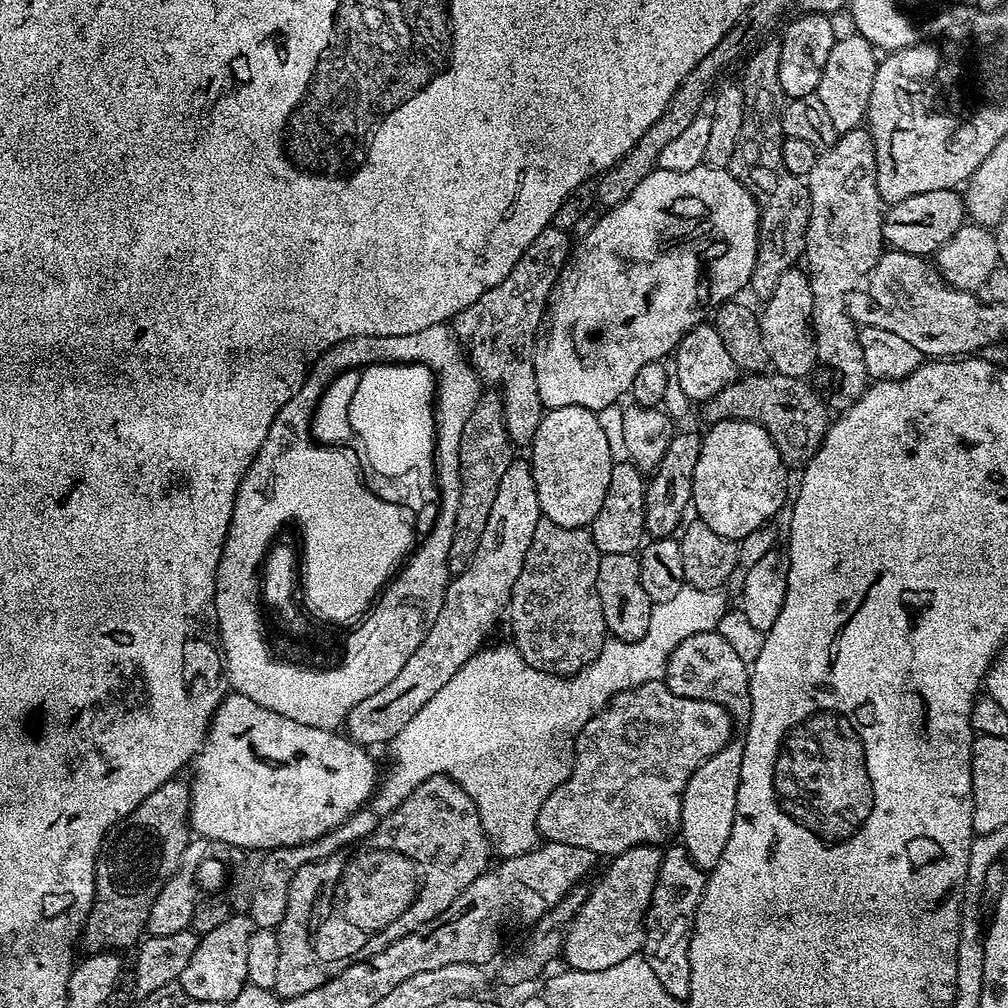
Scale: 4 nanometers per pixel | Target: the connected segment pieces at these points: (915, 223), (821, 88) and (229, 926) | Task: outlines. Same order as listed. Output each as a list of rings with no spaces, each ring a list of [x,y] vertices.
[[[930,190],[926,194],[914,194],[902,202],[891,205],[884,217],[884,239],[897,252],[909,252],[915,256],[931,257],[965,223],[964,197],[959,191]]]
[[[859,34],[837,40],[830,50],[830,58],[826,58],[822,82],[818,82],[815,95],[819,96],[822,106],[826,106],[826,114],[830,114],[830,119],[834,121],[837,134],[849,132],[865,123],[870,94],[874,90],[877,63],[877,49],[873,48],[866,37]]]
[[[230,914],[222,926],[203,933],[196,941],[194,954],[186,962],[179,983],[188,1000],[198,1002],[226,1002],[238,998],[238,994],[248,984],[246,974],[246,950],[254,931],[252,920],[246,914]]]

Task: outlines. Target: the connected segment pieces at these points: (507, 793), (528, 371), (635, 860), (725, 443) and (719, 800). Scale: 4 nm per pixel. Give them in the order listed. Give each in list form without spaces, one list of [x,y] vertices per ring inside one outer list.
[[[684,585],[682,590],[678,590],[678,594],[670,598],[669,601],[653,605],[649,629],[646,630],[646,634],[641,639],[632,643],[626,643],[616,637],[605,639],[598,657],[594,658],[590,665],[566,679],[562,676],[556,676],[552,672],[539,672],[534,666],[530,666],[524,661],[522,654],[518,654],[518,650],[511,643],[498,644],[494,648],[491,648],[491,646],[481,648],[466,661],[462,666],[462,670],[458,670],[458,674],[454,674],[454,678],[450,678],[450,682],[446,682],[446,686],[442,686],[442,690],[438,690],[438,694],[434,694],[434,698],[430,698],[430,702],[426,702],[426,706],[422,706],[422,710],[418,714],[414,714],[414,718],[410,718],[410,722],[406,722],[406,726],[402,726],[402,730],[398,730],[398,734],[387,745],[386,751],[388,751],[389,758],[393,760],[393,764],[389,766],[388,773],[385,776],[383,773],[376,791],[372,794],[370,801],[372,812],[377,818],[389,816],[394,810],[398,810],[398,806],[402,806],[405,798],[412,794],[418,785],[426,782],[426,778],[448,776],[455,784],[462,786],[462,790],[466,790],[466,794],[470,794],[470,798],[476,803],[484,832],[488,835],[488,842],[492,845],[495,855],[500,858],[507,858],[518,854],[526,854],[541,843],[542,837],[536,825],[538,810],[542,810],[542,802],[546,802],[546,798],[550,793],[558,786],[562,786],[562,782],[566,782],[566,778],[571,774],[572,762],[576,759],[576,739],[586,726],[586,722],[596,715],[601,708],[604,708],[618,693],[628,692],[630,689],[644,685],[646,682],[661,681],[666,673],[669,656],[682,640],[686,640],[686,638],[702,631],[715,631],[718,622],[721,621],[722,614],[727,612],[730,604],[727,594],[729,595],[725,589],[721,588],[706,591]]]
[[[551,226],[545,228],[534,242],[530,242],[530,246],[526,246],[526,254],[518,258],[514,270],[506,274],[501,284],[486,290],[478,302],[466,306],[466,310],[450,321],[450,331],[462,345],[481,385],[488,387],[489,384],[492,387],[489,389],[495,390],[503,402],[506,430],[516,446],[531,445],[545,411],[534,378],[532,352],[536,348],[536,337],[544,322],[552,287],[556,285],[569,255],[569,233]]]
[[[639,844],[626,850],[620,856],[612,856],[612,865],[604,872],[604,877],[589,887],[589,896],[573,920],[568,924],[564,934],[562,960],[571,971],[589,972],[606,970],[626,958],[637,955],[644,946],[644,919],[654,894],[654,882],[658,882],[658,870],[664,857],[663,851],[655,844]]]
[[[727,420],[711,425],[703,433],[698,454],[698,466],[694,466],[694,482],[692,483],[691,507],[696,508],[695,515],[714,534],[722,534],[737,542],[744,542],[747,536],[752,536],[780,507],[784,504],[784,491],[788,488],[786,465],[770,434],[762,426],[754,422]]]
[[[734,738],[726,747],[706,760],[687,780],[680,803],[680,839],[695,865],[705,872],[718,864],[733,830],[737,808],[738,786],[741,784],[743,739]]]

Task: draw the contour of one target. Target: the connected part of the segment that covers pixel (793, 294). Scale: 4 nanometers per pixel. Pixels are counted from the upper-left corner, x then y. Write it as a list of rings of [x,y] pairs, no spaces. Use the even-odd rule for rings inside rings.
[[[799,267],[786,270],[786,274],[782,274],[782,279],[778,281],[778,287],[774,290],[774,294],[770,294],[770,298],[763,301],[764,313],[761,311],[758,316],[762,330],[762,342],[768,355],[769,365],[779,375],[804,378],[807,377],[808,371],[813,371],[816,368],[816,336],[812,332],[813,306],[814,298],[810,290],[807,271],[801,270]]]

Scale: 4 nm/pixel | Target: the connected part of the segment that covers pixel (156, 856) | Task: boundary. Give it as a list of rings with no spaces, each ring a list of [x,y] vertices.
[[[179,779],[167,780],[150,798],[146,798],[124,820],[115,824],[105,836],[100,853],[96,855],[96,889],[92,909],[84,923],[82,948],[84,952],[115,953],[116,948],[135,949],[145,935],[150,906],[154,906],[154,898],[166,886],[166,882],[174,875],[180,865],[182,854],[190,842],[190,825],[188,823],[188,789]]]

